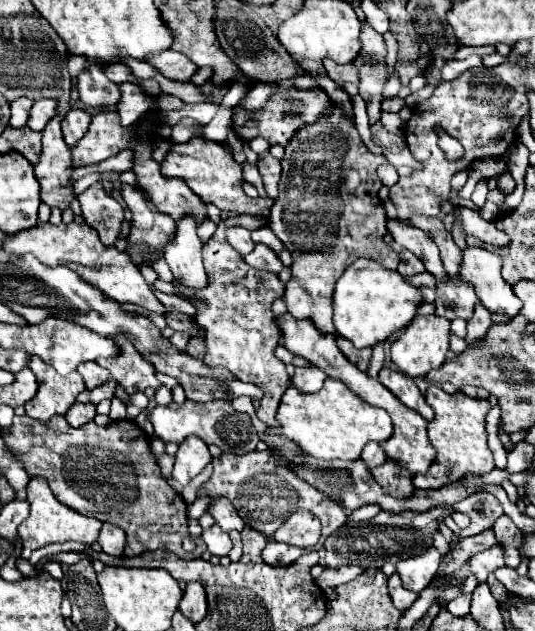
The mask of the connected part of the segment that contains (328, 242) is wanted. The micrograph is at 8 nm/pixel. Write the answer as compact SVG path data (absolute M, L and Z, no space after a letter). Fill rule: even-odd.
M331 109L325 117L319 117L315 123L301 125L301 129L295 133L295 137L291 137L291 141L285 147L285 157L281 161L283 175L279 181L279 195L269 215L269 227L293 255L291 279L285 287L283 299L287 303L287 311L293 317L311 319L317 325L317 329L323 333L335 333L333 307L331 307L333 287L349 263L353 263L357 257L367 257L367 259L383 263L387 269L393 269L393 271L399 265L399 253L393 251L383 241L383 235L387 233L387 227L385 227L387 215L385 215L383 203L377 197L381 189L377 167L383 165L383 161L385 161L383 155L369 153L369 149L361 141L361 135L357 133L355 121L345 117L343 109ZM323 171L337 171L339 175L335 181L331 181L331 173L323 173ZM307 177L311 177L311 183L309 183L311 189L319 185L319 195L305 195Z

